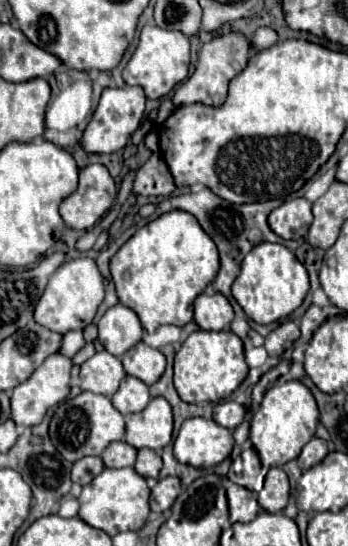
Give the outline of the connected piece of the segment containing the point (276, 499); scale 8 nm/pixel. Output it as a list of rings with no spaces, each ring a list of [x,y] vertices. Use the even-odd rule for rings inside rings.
[[[269,469],[264,486],[259,491],[259,505],[269,513],[283,511],[289,501],[289,479],[283,469]]]

